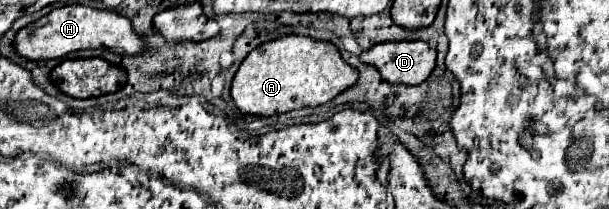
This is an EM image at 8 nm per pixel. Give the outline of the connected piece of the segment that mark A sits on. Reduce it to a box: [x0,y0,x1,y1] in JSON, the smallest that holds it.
[231,35,357,117]

